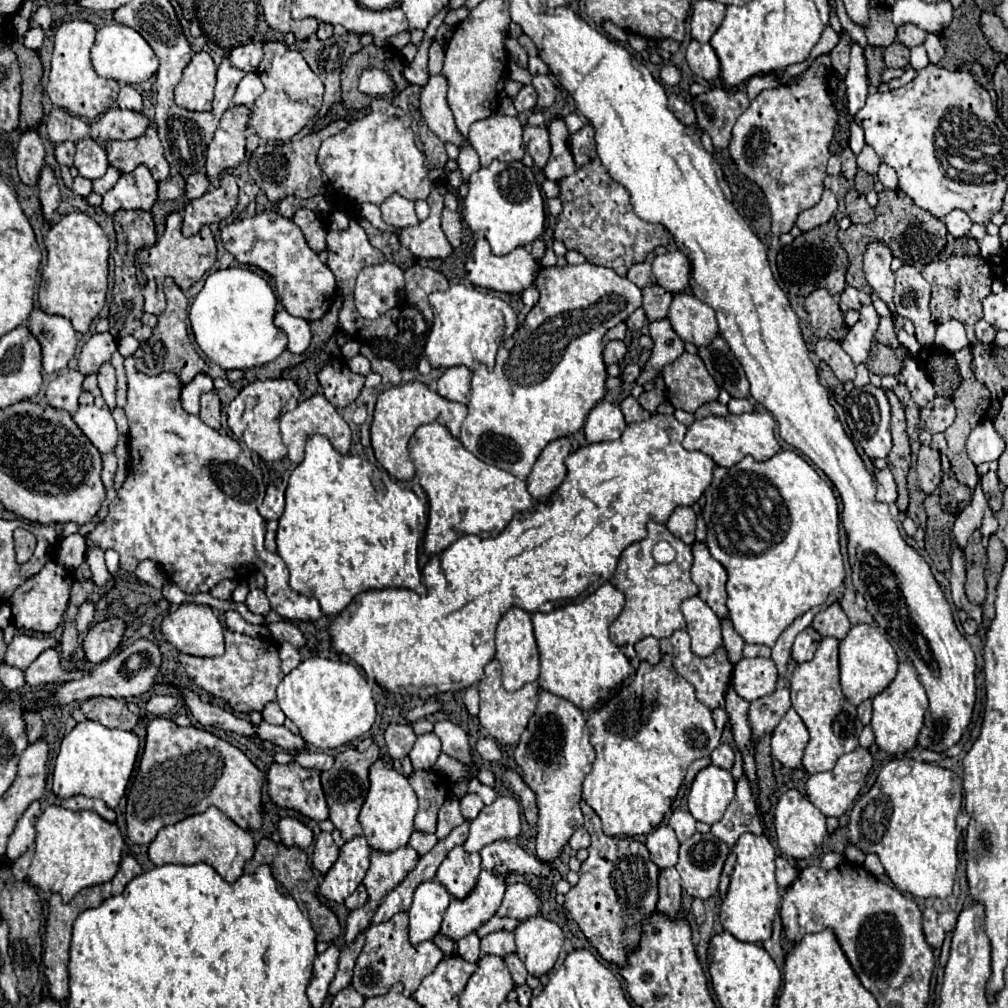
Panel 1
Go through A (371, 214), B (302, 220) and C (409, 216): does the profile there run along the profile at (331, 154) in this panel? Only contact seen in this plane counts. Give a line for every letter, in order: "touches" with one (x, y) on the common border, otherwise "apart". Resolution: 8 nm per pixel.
A: touches (368, 202)
B: apart
C: touches (399, 195)

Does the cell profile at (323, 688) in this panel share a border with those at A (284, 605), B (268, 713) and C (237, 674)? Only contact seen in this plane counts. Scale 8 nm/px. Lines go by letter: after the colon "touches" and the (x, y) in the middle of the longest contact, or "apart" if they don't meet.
A: apart
B: touches (281, 709)
C: touches (277, 686)

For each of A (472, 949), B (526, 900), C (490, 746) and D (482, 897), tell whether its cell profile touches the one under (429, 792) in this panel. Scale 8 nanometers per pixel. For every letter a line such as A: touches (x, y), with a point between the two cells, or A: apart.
A: apart
B: apart
C: apart
D: apart

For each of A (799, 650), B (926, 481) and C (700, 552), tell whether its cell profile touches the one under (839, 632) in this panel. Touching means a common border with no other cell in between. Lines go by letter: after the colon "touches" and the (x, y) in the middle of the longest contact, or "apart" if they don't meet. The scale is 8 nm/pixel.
A: touches (816, 630)
B: apart
C: apart

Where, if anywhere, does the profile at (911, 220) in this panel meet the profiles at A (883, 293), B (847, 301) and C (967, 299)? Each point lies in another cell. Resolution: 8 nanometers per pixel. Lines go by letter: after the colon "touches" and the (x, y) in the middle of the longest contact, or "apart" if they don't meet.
A: touches (863, 256)
B: touches (853, 287)
C: touches (929, 263)

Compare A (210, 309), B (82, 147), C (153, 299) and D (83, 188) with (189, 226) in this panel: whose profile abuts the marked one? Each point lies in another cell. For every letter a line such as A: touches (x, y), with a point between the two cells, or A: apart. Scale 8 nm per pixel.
A: apart
B: apart
C: touches (182, 225)
D: apart

